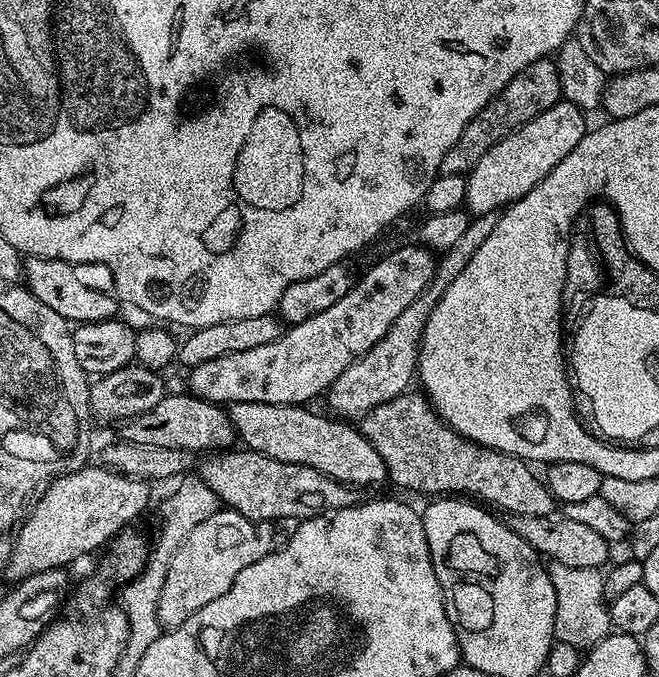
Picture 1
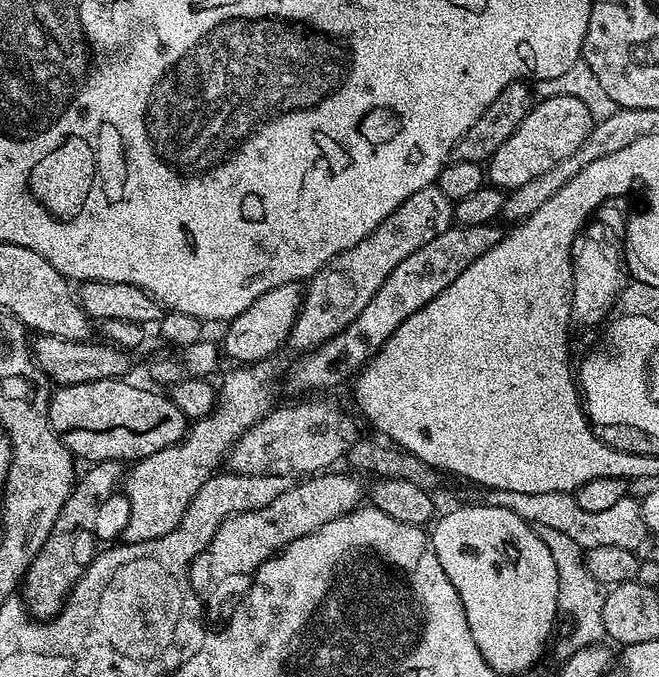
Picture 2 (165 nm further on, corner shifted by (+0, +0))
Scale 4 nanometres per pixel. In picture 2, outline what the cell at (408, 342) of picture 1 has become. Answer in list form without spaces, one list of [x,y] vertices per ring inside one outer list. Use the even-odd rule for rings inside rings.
[[[300,402],[290,406],[276,406],[258,423],[250,428],[234,444],[225,457],[227,471],[238,474],[259,476],[297,476],[315,475],[340,462],[347,450],[360,438],[355,422],[340,408],[330,402]]]

